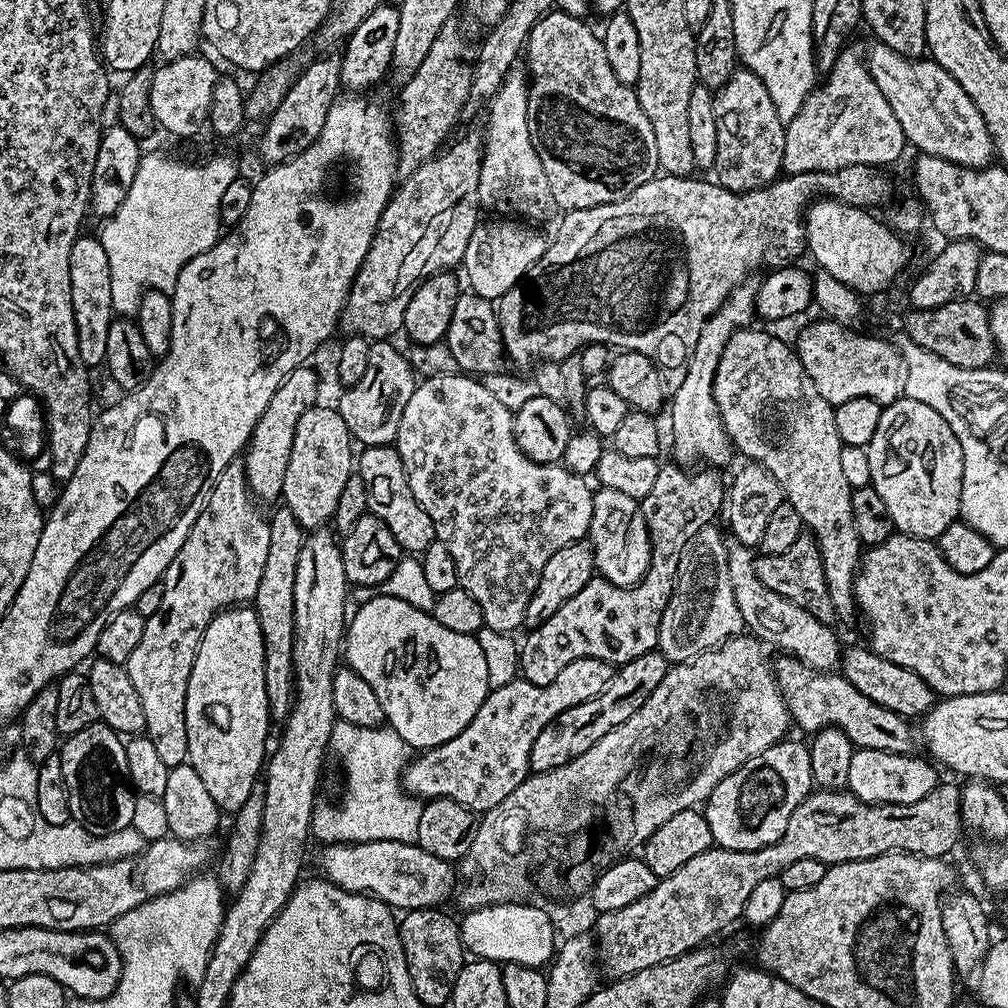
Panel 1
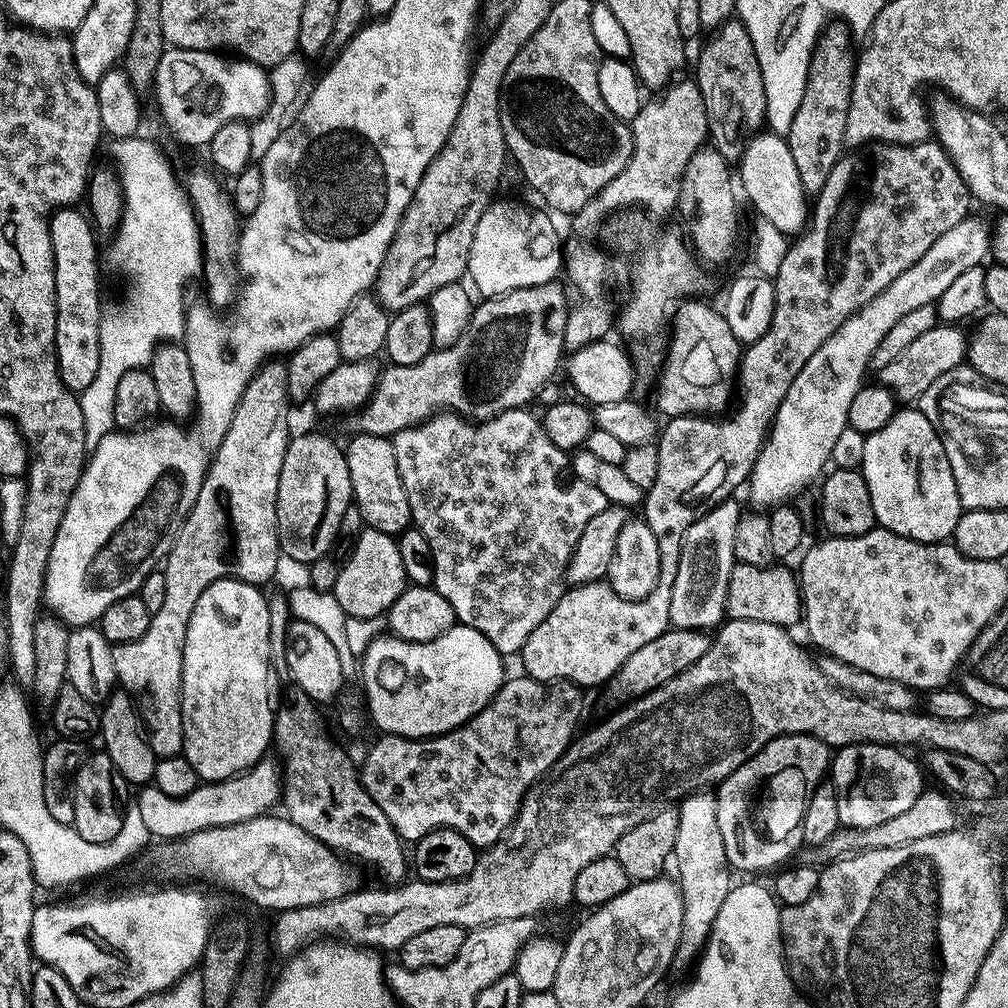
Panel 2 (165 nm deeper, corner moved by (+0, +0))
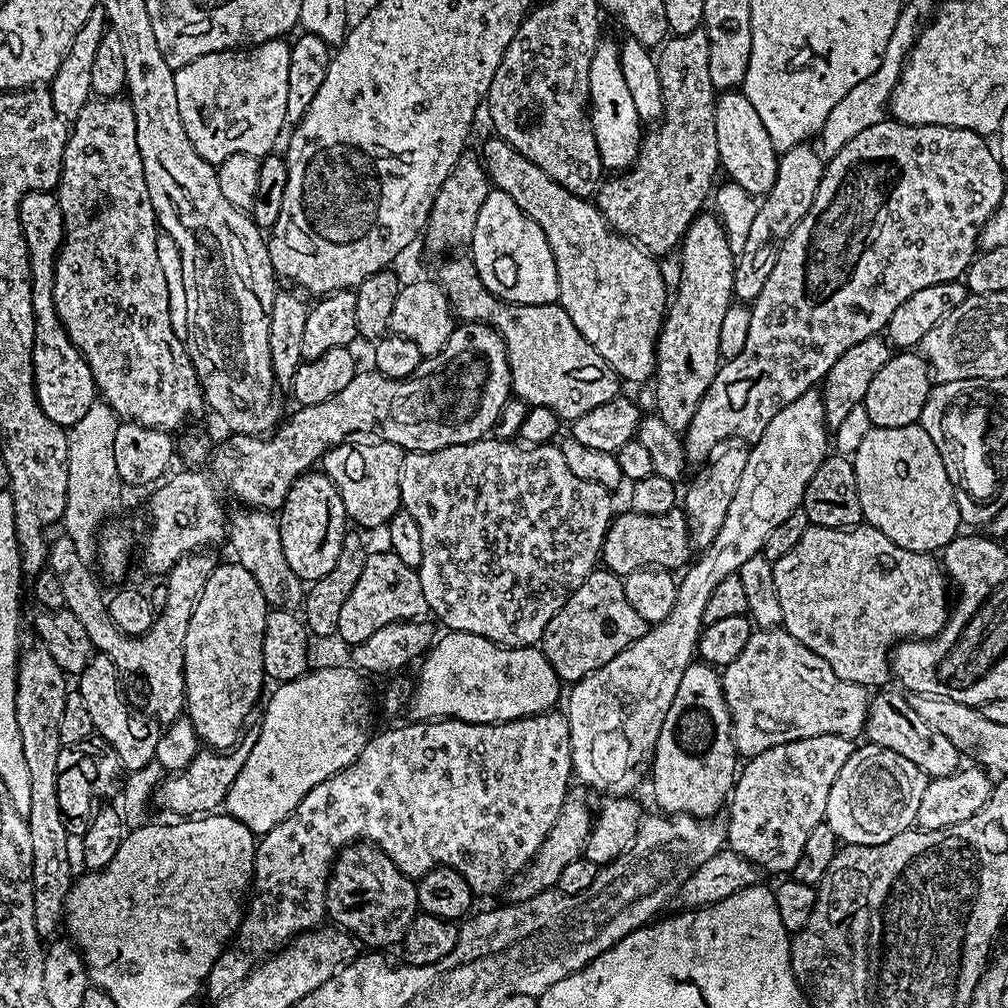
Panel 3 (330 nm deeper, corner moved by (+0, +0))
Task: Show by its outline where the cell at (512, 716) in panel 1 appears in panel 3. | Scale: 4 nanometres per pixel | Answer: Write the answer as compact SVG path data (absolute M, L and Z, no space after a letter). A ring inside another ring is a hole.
M560 710L540 712L537 716L523 716L505 724L471 724L465 720L449 720L441 718L431 722L407 722L401 728L388 728L385 732L378 731L368 739L365 748L358 754L352 764L340 772L319 782L300 802L297 808L286 818L283 818L273 829L259 837L256 846L256 861L252 867L252 887L250 889L250 903L246 908L246 915L240 921L240 930L236 933L229 947L214 962L206 981L206 992L212 995L213 1001L232 992L248 975L259 968L270 956L276 955L282 948L288 947L298 936L313 931L325 923L326 913L330 908L328 898L328 878L332 874L332 866L336 857L349 844L367 842L381 848L391 858L394 866L402 870L402 874L413 878L423 878L436 868L453 868L466 878L477 897L492 896L509 887L532 863L542 842L548 837L548 831L554 826L558 814L562 810L564 801L570 795L568 779L573 779L572 747L570 746L570 726L567 715Z

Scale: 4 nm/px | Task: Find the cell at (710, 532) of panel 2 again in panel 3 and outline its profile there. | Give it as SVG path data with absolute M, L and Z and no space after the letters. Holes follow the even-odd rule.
M725 442L714 446L708 455L707 463L700 474L693 480L688 493L682 496L682 511L688 519L688 529L693 545L703 550L718 538L718 530L722 522L726 522L726 510L730 510L730 502L734 502L734 493L738 490L738 482L742 482L742 474L746 471L748 448L736 442Z

